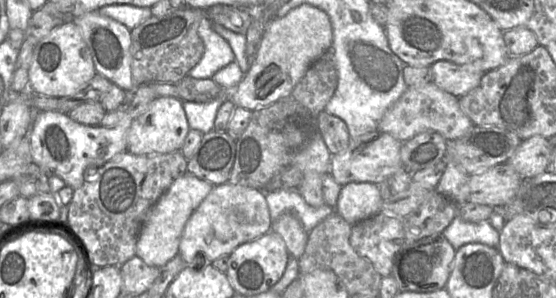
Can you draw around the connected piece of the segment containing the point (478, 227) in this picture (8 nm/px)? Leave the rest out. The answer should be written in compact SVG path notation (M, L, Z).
M457 214L442 234L455 250L468 243L481 243L497 249L499 246L500 232L488 220L472 223Z

